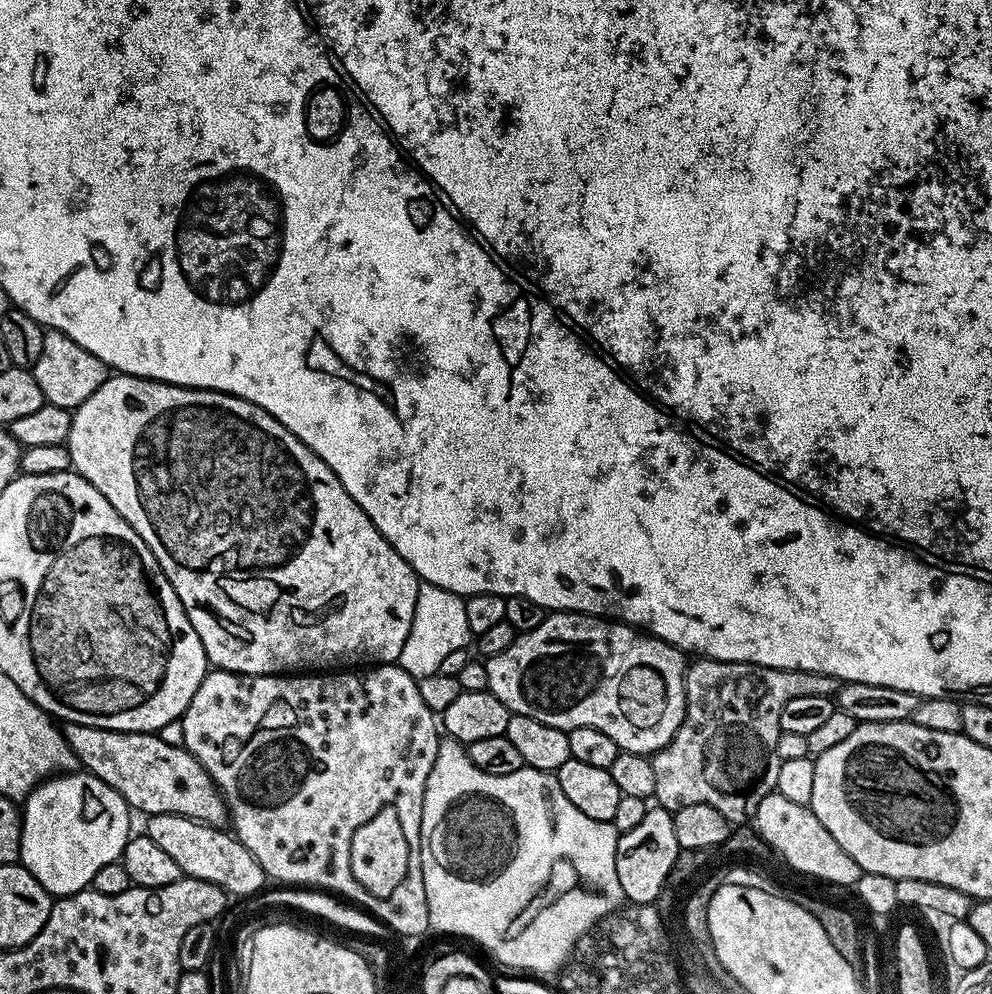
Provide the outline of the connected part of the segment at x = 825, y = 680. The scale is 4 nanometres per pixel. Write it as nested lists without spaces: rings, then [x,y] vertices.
[[[696,658],[687,665],[684,673],[684,717],[670,742],[666,747],[660,749],[651,757],[654,766],[654,790],[656,791],[654,800],[661,808],[667,808],[669,812],[674,813],[682,810],[682,806],[694,806],[695,804],[705,804],[714,806],[718,814],[722,814],[734,826],[743,825],[755,817],[758,810],[758,802],[762,798],[769,796],[778,782],[778,766],[780,759],[776,753],[778,738],[780,737],[780,715],[782,706],[790,702],[790,698],[802,698],[802,694],[822,694],[823,696],[832,696],[837,691],[838,681],[834,676],[823,676],[817,672],[799,672],[789,668],[771,668],[761,664],[747,664],[746,662],[730,662],[729,660],[710,660],[707,658]]]

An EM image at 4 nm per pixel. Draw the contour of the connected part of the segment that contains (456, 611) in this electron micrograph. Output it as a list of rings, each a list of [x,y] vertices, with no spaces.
[[[427,582],[421,583],[418,590],[418,602],[414,606],[414,622],[410,626],[410,634],[406,638],[406,646],[402,646],[402,654],[398,661],[399,667],[405,668],[414,677],[429,676],[440,670],[442,662],[451,651],[468,648],[470,633],[466,626],[465,597],[457,596],[455,592],[439,588]]]

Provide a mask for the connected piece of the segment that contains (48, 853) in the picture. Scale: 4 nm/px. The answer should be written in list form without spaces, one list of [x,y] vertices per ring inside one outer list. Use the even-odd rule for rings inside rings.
[[[91,772],[57,774],[33,788],[23,801],[19,863],[53,898],[85,891],[102,866],[123,857],[133,831],[131,815],[122,794]]]

